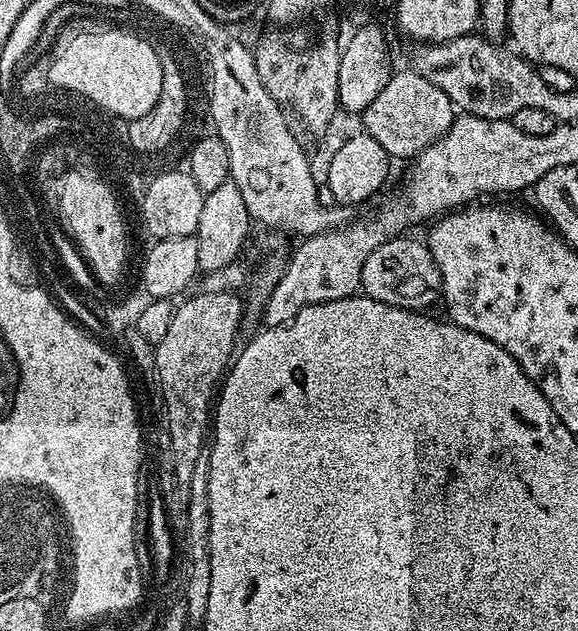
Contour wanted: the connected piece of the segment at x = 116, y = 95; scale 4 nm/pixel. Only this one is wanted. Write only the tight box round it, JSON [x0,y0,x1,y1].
[52,27,162,119]

